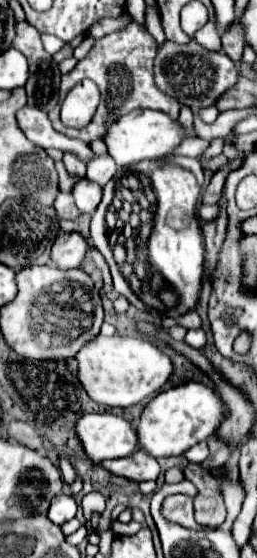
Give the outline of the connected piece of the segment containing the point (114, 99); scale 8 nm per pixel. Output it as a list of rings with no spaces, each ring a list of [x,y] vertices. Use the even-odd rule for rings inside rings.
[[[128,23],[120,31],[114,31],[106,37],[98,39],[94,43],[94,47],[90,49],[88,57],[78,61],[78,65],[68,75],[62,75],[62,85],[60,85],[60,99],[66,97],[66,93],[78,83],[78,79],[92,79],[98,85],[100,105],[98,105],[92,121],[82,129],[66,127],[60,121],[60,105],[56,105],[56,109],[48,113],[52,127],[62,135],[92,143],[96,139],[104,139],[104,131],[108,131],[108,127],[112,127],[112,123],[116,123],[116,119],[120,119],[120,115],[126,115],[128,111],[134,111],[134,109],[158,109],[158,111],[164,111],[166,115],[170,115],[172,119],[178,119],[180,103],[176,99],[172,99],[170,95],[164,95],[162,91],[158,91],[156,81],[154,81],[156,51],[158,51],[158,45],[156,45],[154,37],[138,23]]]

